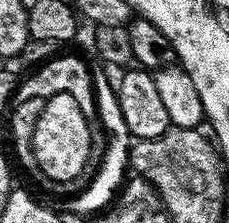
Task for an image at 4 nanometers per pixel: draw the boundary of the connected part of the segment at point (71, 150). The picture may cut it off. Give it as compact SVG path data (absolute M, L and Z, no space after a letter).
M55 94L44 101L41 116L37 116L37 128L33 128L33 156L39 165L38 173L51 182L71 182L83 178L85 160L89 160L89 128L77 100L68 94Z

